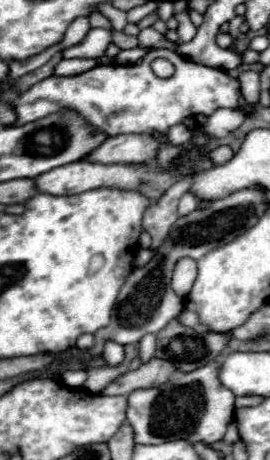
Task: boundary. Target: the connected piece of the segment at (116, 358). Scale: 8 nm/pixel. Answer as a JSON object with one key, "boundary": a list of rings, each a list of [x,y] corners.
{"boundary":[[[109,342],[109,346],[105,346],[105,360],[111,366],[117,366],[119,362],[123,362],[123,346]]]}

